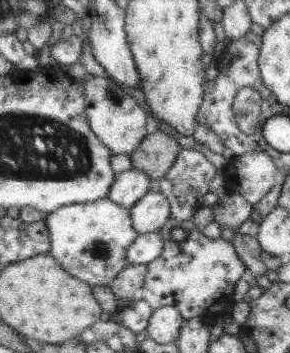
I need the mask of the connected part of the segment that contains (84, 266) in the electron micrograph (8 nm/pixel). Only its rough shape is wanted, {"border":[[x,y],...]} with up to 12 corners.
{"border":[[103,198],[45,215],[49,254],[109,286],[137,238],[130,210]]}

